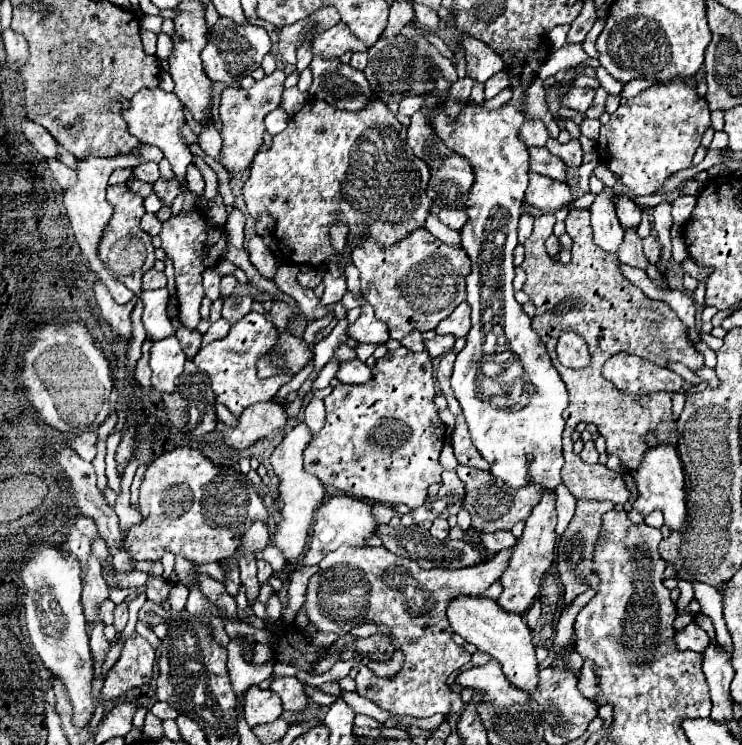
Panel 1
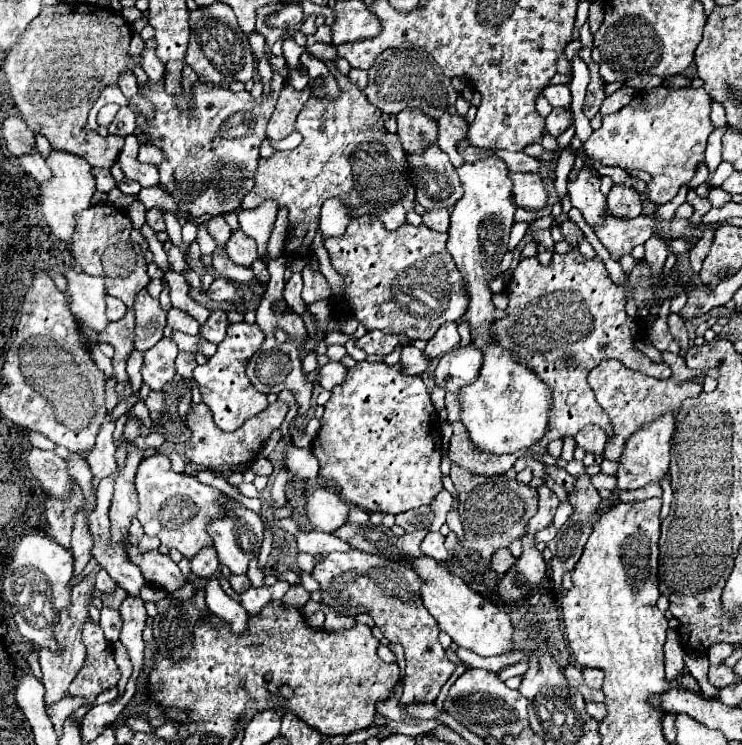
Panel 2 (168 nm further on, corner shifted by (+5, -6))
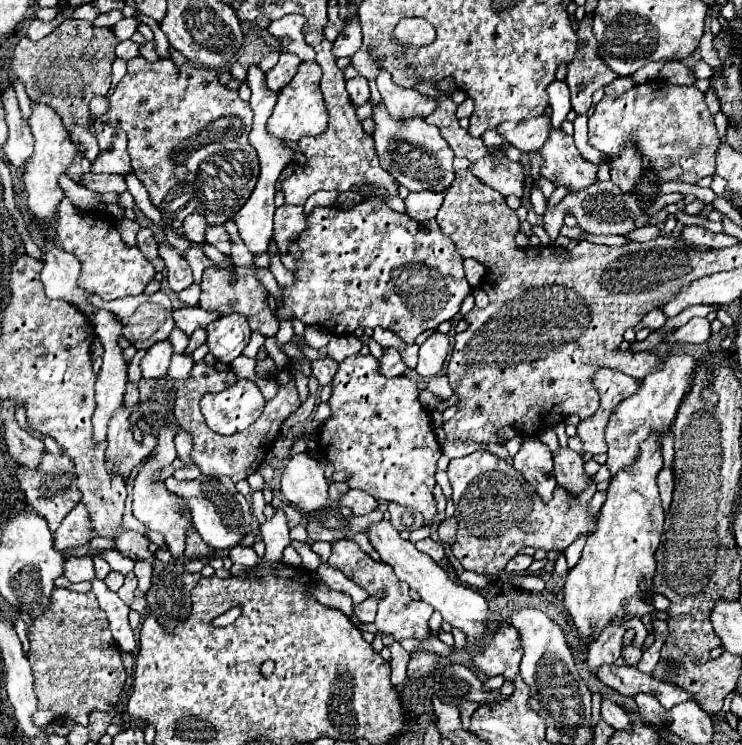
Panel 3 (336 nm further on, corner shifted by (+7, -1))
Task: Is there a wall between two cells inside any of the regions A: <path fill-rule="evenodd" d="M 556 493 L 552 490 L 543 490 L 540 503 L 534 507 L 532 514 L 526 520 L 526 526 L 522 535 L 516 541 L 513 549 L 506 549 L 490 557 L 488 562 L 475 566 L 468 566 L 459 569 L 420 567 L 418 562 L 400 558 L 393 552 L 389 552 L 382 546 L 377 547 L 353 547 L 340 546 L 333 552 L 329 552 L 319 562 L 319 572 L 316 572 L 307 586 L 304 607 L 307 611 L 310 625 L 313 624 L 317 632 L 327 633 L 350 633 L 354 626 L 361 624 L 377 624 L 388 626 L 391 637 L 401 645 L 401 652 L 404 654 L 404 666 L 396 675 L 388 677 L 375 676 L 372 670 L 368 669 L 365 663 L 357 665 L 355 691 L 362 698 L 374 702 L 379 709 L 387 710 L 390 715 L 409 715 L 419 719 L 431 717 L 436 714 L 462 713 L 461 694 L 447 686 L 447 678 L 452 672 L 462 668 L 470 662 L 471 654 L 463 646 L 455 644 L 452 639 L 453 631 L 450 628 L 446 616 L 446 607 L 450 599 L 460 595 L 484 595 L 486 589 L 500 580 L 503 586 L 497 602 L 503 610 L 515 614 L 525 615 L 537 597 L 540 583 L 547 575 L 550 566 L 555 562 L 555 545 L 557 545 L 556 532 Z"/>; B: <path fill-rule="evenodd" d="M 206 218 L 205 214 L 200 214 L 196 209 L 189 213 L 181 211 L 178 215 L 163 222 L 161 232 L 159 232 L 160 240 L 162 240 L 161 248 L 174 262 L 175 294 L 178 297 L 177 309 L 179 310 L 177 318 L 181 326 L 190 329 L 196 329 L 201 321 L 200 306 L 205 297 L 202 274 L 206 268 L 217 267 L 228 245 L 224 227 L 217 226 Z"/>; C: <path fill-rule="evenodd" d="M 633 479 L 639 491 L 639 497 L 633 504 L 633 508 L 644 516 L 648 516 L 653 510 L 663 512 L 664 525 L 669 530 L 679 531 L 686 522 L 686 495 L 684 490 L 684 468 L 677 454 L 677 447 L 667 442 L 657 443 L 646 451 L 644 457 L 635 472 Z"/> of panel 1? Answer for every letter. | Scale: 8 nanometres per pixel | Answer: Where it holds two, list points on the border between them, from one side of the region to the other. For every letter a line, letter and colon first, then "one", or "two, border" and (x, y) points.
A: two, border (512, 549), (507, 559), (507, 566), (499, 576), (499, 579)
B: one
C: one

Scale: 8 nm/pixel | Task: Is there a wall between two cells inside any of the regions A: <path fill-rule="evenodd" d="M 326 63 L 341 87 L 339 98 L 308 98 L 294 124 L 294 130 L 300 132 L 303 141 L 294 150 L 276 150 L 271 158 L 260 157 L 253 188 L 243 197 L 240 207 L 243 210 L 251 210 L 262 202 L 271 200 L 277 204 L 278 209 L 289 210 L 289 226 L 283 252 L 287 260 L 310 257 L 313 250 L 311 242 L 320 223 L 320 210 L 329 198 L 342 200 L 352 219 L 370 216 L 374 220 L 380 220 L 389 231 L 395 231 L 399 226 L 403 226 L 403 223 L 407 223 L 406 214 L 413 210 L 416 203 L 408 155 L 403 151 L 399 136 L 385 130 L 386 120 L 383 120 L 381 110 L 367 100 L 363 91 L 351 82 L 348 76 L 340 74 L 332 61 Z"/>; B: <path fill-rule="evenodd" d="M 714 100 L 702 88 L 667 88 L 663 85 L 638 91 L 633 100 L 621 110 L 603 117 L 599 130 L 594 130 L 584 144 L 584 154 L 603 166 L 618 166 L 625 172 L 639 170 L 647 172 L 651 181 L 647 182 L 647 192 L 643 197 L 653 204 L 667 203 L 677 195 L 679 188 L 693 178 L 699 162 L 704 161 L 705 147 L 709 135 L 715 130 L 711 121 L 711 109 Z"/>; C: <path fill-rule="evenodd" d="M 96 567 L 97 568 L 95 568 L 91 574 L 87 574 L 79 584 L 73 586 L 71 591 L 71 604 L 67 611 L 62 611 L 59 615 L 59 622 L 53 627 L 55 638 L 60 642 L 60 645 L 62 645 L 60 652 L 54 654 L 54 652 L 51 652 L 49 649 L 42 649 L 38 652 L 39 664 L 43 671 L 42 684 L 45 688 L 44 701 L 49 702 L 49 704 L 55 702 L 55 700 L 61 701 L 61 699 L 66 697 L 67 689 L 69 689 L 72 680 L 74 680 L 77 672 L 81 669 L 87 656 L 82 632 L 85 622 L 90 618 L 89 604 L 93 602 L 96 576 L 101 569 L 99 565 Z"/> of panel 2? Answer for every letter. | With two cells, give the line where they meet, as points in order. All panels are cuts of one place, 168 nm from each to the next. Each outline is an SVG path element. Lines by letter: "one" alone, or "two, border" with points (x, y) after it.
A: one
B: one
C: one

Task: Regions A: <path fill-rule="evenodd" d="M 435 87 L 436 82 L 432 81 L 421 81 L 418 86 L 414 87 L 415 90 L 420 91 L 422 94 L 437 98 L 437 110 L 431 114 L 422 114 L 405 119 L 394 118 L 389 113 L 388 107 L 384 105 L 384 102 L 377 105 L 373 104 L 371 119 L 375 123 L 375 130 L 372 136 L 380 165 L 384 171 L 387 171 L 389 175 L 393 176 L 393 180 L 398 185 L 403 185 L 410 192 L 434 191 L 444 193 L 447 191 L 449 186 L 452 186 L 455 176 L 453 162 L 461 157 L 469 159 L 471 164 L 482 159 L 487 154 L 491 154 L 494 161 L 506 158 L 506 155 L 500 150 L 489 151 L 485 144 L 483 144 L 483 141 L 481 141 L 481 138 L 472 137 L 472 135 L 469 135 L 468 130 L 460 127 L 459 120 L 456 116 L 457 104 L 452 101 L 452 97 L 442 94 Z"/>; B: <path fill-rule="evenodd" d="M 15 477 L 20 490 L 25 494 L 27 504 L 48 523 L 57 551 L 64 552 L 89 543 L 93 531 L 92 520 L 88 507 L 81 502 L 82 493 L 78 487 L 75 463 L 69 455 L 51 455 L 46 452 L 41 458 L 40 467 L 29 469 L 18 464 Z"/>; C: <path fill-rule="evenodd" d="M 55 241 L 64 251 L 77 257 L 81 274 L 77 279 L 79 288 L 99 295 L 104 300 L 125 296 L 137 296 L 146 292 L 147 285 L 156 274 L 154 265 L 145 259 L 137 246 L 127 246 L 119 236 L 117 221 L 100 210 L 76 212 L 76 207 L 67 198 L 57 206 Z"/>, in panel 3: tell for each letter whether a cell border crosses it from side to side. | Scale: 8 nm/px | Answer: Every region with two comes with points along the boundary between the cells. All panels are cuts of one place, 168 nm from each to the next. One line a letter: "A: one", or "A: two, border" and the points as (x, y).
A: two, border (425, 115), (424, 120), (432, 124), (439, 131), (440, 136), (457, 158)
B: two, border (80, 502), (61, 520), (53, 534)
C: one

